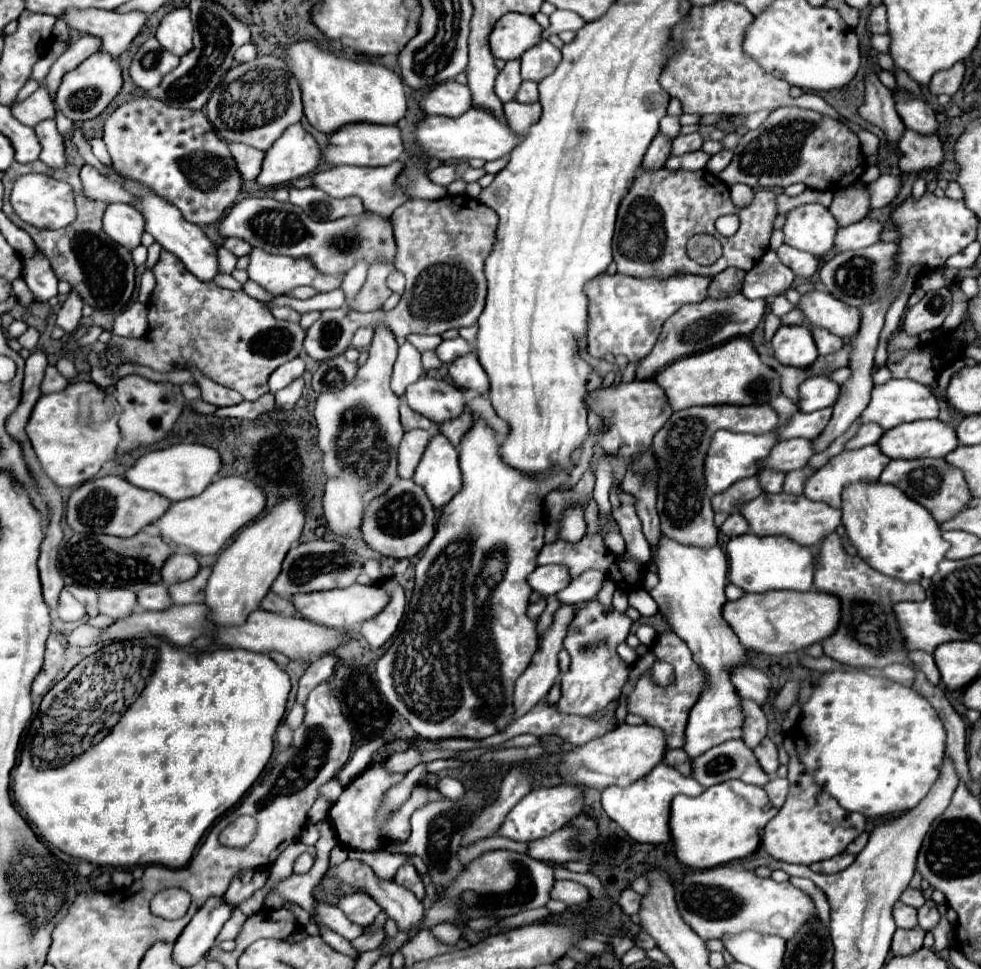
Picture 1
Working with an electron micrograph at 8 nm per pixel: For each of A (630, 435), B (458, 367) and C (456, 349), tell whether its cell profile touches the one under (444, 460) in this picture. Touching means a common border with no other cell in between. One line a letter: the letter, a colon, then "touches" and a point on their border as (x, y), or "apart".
A: apart
B: apart
C: apart

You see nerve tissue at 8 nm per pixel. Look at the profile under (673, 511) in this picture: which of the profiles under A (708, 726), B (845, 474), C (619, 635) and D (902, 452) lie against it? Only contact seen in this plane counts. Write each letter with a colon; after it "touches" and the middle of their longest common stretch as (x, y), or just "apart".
A: touches (687, 544)
B: apart
C: apart
D: apart

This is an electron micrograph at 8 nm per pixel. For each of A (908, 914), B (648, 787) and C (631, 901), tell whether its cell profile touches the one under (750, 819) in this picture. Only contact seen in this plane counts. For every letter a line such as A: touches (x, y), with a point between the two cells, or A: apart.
A: apart
B: touches (670, 807)
C: apart

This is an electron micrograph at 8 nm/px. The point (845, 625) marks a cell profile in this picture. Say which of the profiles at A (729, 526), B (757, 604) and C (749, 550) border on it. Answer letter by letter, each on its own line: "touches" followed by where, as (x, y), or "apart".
A: apart
B: touches (840, 609)
C: touches (813, 573)

